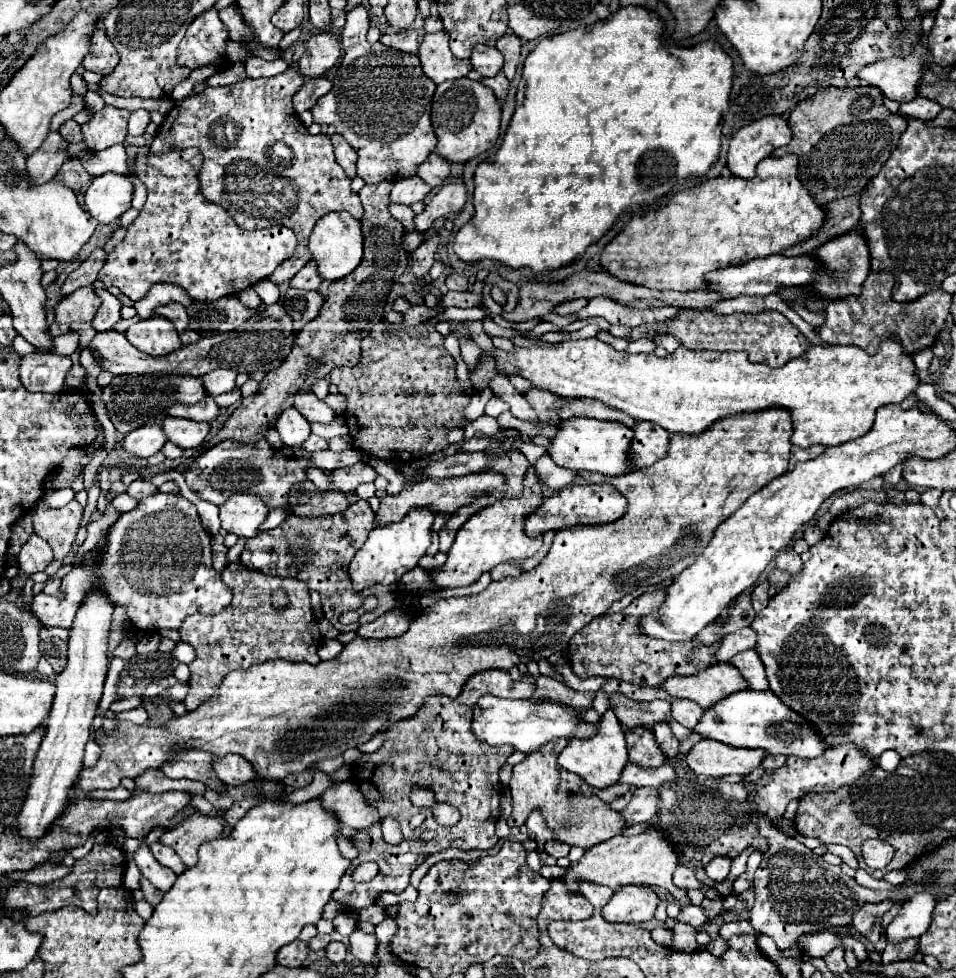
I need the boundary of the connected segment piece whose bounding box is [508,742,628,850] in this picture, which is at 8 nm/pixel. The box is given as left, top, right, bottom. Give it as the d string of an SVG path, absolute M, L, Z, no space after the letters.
M548 742L548 744L544 744L544 748L540 748L540 752L536 752L534 756L526 754L526 758L514 766L512 780L510 780L514 812L512 812L512 818L508 820L508 824L520 826L520 824L524 824L526 816L534 808L540 808L548 826L556 832L556 838L560 842L588 850L594 844L600 844L600 842L624 832L628 828L628 824L624 822L620 812L612 810L597 796L584 798L584 792L580 790L580 782L576 782L576 780L574 780L574 784L570 784L570 790L566 790L566 792L558 790L560 766L556 762L556 756L562 752L564 746L566 746L566 742Z

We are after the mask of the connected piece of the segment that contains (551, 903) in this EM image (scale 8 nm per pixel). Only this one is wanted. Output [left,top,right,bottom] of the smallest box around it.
[538,880,592,930]

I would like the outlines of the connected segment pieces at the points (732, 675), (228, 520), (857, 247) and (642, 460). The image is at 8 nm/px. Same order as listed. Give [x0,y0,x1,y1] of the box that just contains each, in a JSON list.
[[662,662,748,708],[220,494,268,538],[812,232,870,300],[630,422,670,470]]

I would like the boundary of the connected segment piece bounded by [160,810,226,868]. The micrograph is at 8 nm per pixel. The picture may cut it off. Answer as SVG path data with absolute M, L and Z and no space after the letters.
M196 810L190 814L184 822L180 822L176 828L170 828L168 832L162 834L160 842L168 844L176 850L176 854L182 858L182 862L190 868L198 862L198 846L204 840L218 838L224 830L224 818L226 810L218 810L216 814L204 814Z

